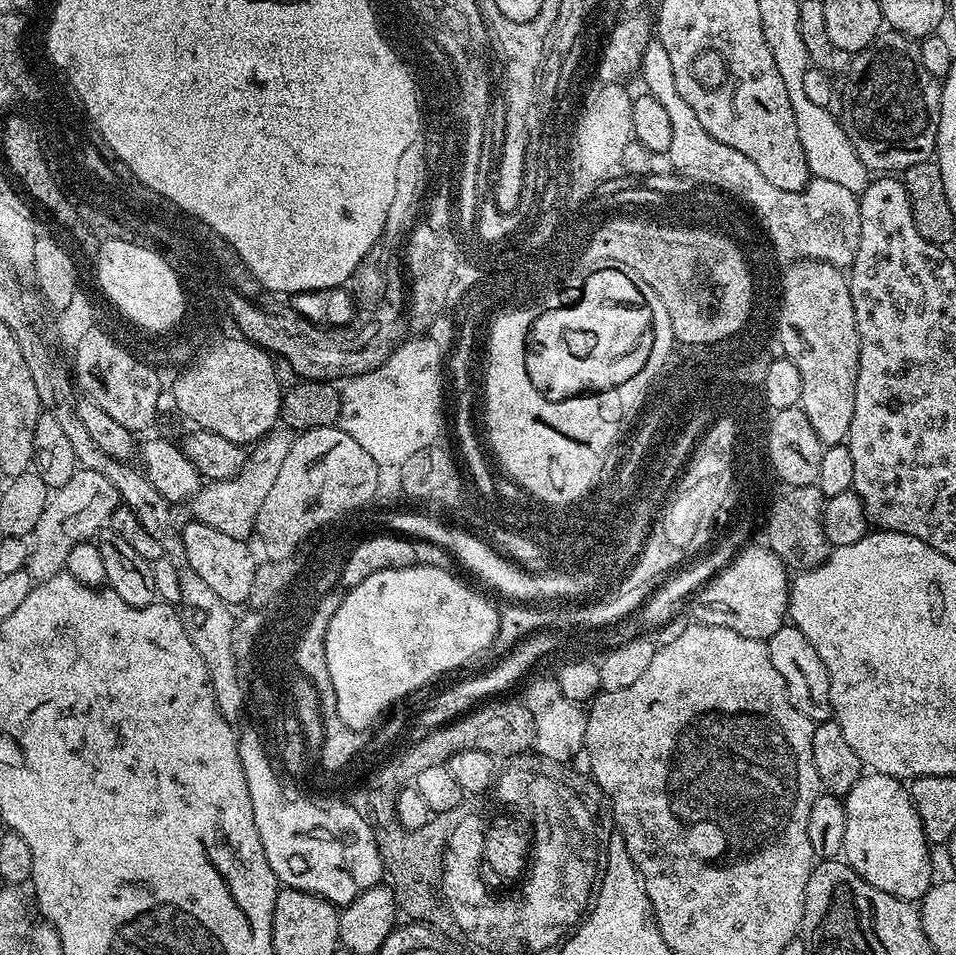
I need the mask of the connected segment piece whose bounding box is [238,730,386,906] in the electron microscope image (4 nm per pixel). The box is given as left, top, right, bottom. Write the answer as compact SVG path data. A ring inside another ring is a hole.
M255 730L241 731L238 754L242 774L246 774L246 790L250 790L254 826L258 826L258 838L262 838L262 850L266 850L270 870L274 870L283 887L321 896L337 906L354 902L358 894L381 883L386 872L374 828L365 827L363 819L340 804L316 808L287 798L276 784L264 753L260 752L259 737Z

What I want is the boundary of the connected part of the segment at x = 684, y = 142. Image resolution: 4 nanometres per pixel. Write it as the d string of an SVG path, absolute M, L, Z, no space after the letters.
M670 88L670 98L662 98L659 104L670 117L670 130L673 133L670 150L666 155L669 165L680 162L675 168L679 175L687 176L690 180L743 202L754 216L756 211L756 216L760 219L759 227L778 237L785 261L820 260L841 270L851 269L854 254L858 254L858 238L862 234L857 193L845 190L834 182L815 178L809 179L807 186L800 192L778 190L778 186L772 185L762 175L762 170L758 170L758 166L754 166L754 162L746 158L746 154L713 138L704 129L702 122L698 122L698 117L694 110L690 110L690 105L682 102L682 94L678 94L678 90Z

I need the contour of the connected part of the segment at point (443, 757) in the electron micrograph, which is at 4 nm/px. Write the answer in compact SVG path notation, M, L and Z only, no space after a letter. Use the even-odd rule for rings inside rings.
M519 699L500 700L497 704L490 703L494 702L472 708L467 714L461 715L444 726L441 732L428 737L428 740L425 740L415 750L407 751L403 759L397 760L392 767L388 767L388 773L383 772L379 775L379 779L376 780L377 784L386 783L387 790L394 791L398 795L401 792L401 785L408 780L409 776L416 779L416 772L427 770L429 766L447 765L450 757L462 750L482 750L497 758L503 758L503 756L516 758L527 753L536 742L534 718L530 710Z

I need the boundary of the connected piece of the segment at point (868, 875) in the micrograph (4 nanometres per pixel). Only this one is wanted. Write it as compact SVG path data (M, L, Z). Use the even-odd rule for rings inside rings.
M869 771L861 775L860 781L848 791L843 801L846 810L843 859L866 882L870 882L870 886L886 894L894 894L903 900L913 902L923 900L934 883L934 877L932 877L932 860L928 857L930 845L924 836L922 822L918 818L918 810L912 801L911 791L894 776Z

